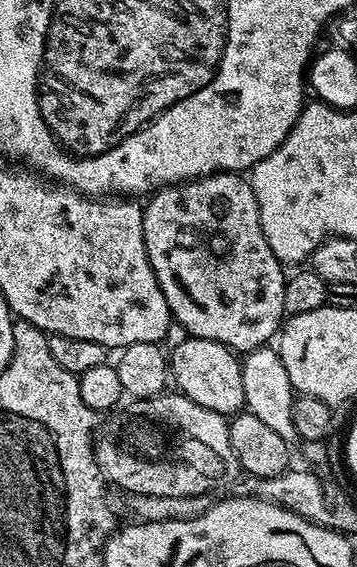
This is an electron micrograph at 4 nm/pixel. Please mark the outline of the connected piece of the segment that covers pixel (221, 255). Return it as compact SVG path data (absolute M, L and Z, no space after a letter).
M242 173L207 174L203 178L193 178L189 182L181 182L154 191L143 206L143 239L145 252L149 256L149 264L157 276L157 284L161 284L161 292L165 292L165 300L171 309L171 317L178 325L180 322L187 329L186 333L190 337L217 340L217 344L225 344L231 350L246 352L268 345L278 335L285 321L285 284L288 275L283 274L284 263L279 262L277 256L273 256L273 248L269 248L269 240L265 240L265 232L261 228L261 216L257 208L257 196L253 192L250 181Z

